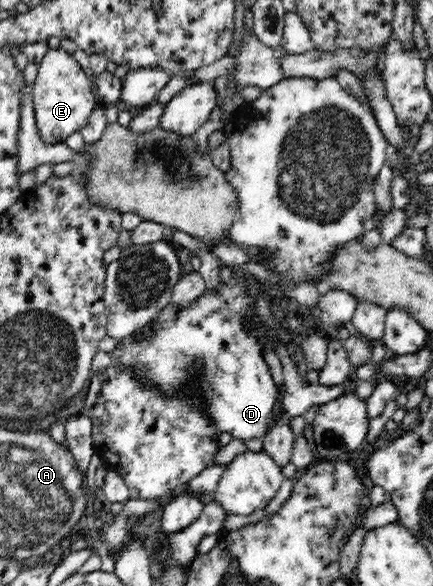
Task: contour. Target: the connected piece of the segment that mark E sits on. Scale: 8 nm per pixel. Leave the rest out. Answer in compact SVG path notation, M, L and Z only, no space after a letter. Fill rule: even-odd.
M60 48L49 49L44 54L44 58L39 62L32 95L38 132L46 146L61 145L64 138L68 138L72 132L84 128L91 112L100 105L92 94L92 86L93 82L86 77L74 55Z

